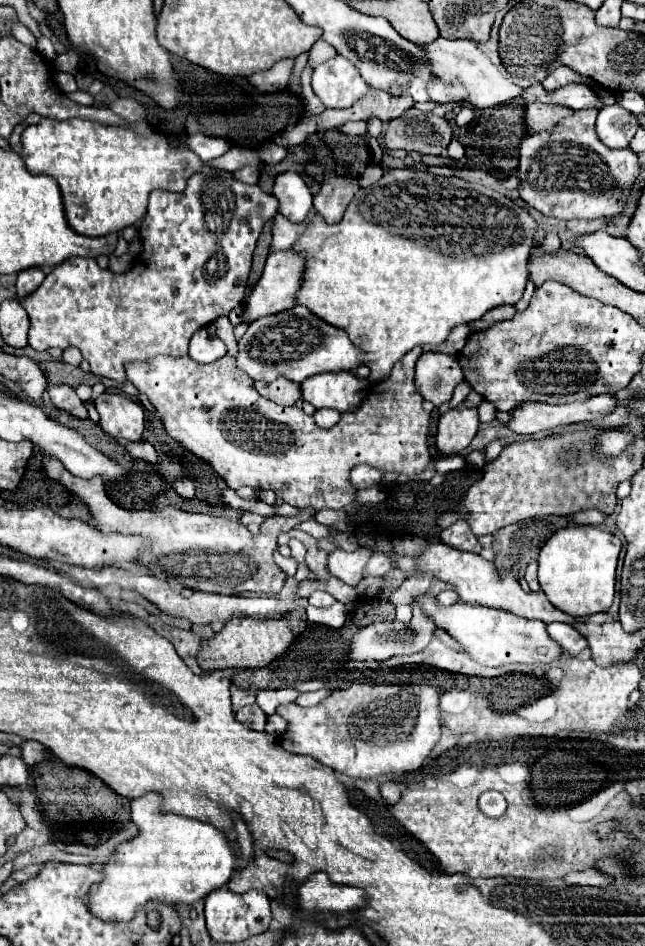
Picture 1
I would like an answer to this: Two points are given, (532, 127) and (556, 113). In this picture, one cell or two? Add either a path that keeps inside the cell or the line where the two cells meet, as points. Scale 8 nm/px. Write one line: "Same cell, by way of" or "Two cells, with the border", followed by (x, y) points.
Same cell, by way of (544, 121)

